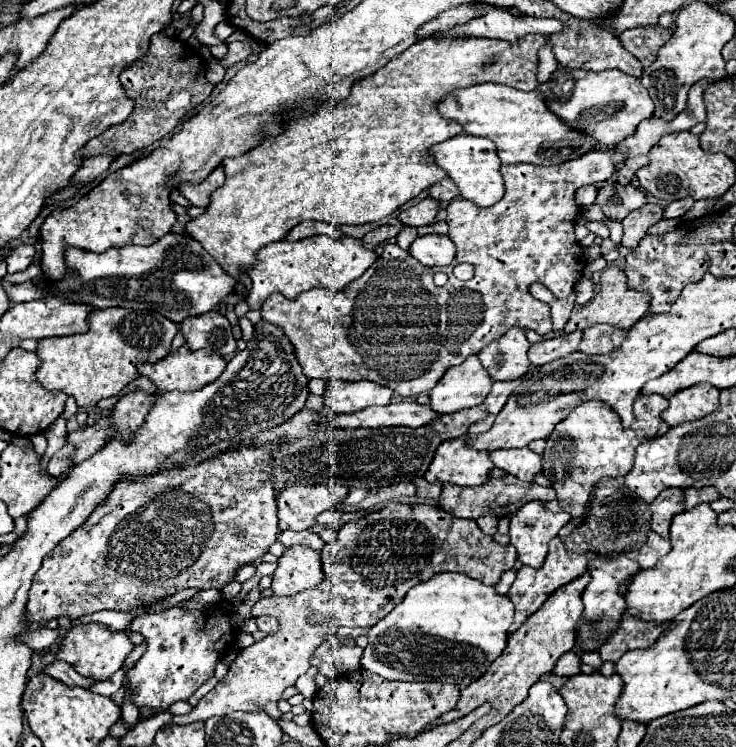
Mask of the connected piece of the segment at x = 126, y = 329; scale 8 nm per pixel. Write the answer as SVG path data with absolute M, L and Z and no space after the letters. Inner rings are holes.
M107 308L107 310L93 310L89 318L89 332L81 336L63 336L63 338L45 338L39 340L37 356L41 356L43 364L37 370L37 380L47 390L61 390L67 396L73 396L79 408L95 408L101 398L119 396L121 390L139 378L137 364L141 362L159 362L171 352L171 340L177 334L177 324L167 320L165 316L151 312L151 310L125 310L125 308Z

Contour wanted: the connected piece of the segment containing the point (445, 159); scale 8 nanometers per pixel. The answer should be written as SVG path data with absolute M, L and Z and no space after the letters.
M459 134L451 140L445 140L441 144L435 144L431 148L431 156L435 158L437 166L441 166L449 178L459 184L461 196L465 200L475 202L477 206L491 206L493 202L499 202L505 192L505 182L501 178L501 160L497 156L497 146L489 138L475 138L471 134Z

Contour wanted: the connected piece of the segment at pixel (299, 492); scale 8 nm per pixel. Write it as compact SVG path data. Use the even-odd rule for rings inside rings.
M289 486L277 496L277 516L281 530L307 530L315 518L331 508L337 508L347 496L343 486Z

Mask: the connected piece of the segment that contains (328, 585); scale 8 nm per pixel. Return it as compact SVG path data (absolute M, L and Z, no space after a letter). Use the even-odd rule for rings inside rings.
M393 502L393 504L385 504L377 510L373 510L371 514L363 516L357 522L347 522L339 528L337 542L327 544L321 550L321 568L323 568L321 586L311 588L309 592L299 592L297 596L287 596L287 598L277 598L277 596L259 598L251 608L251 616L253 618L263 616L263 614L275 616L279 620L279 632L269 634L263 640L255 642L253 646L241 650L237 660L231 664L227 678L223 682L219 682L207 696L203 696L189 714L173 716L173 720L169 720L163 728L183 726L183 724L191 724L197 720L205 722L213 716L227 716L233 710L243 710L243 712L261 710L261 712L269 714L273 720L279 720L281 712L277 710L277 702L281 700L283 690L289 686L295 686L297 678L307 672L313 650L319 646L321 632L327 628L323 624L311 624L309 622L311 614L321 614L321 616L325 616L327 624L333 622L335 626L369 628L377 620L387 616L389 610L393 606L397 606L413 586L427 582L437 572L461 572L461 574L481 580L487 586L495 586L501 580L501 574L515 566L515 560L517 560L517 550L511 544L501 546L491 536L483 534L475 520L461 520L461 518L457 518L437 506L429 506L429 504L411 506L411 504Z

